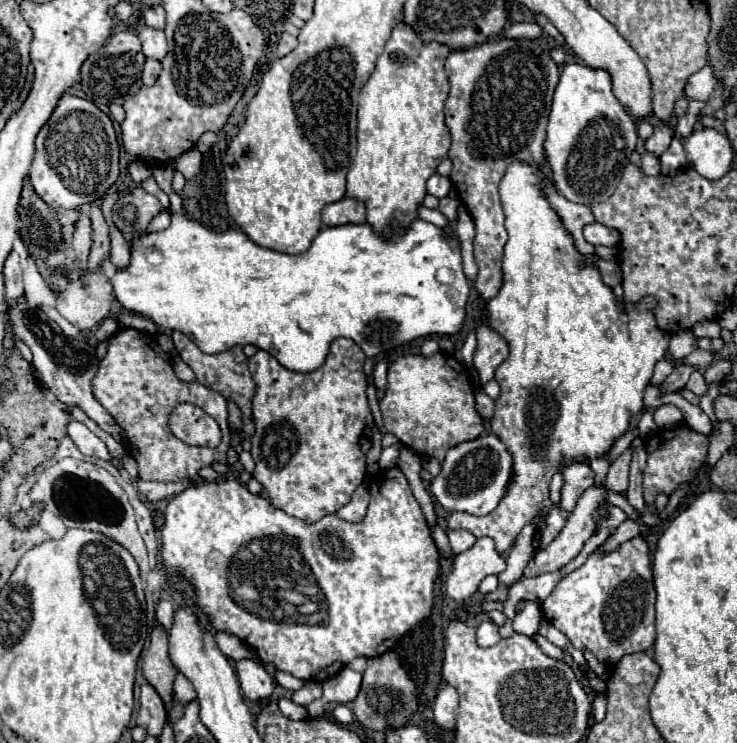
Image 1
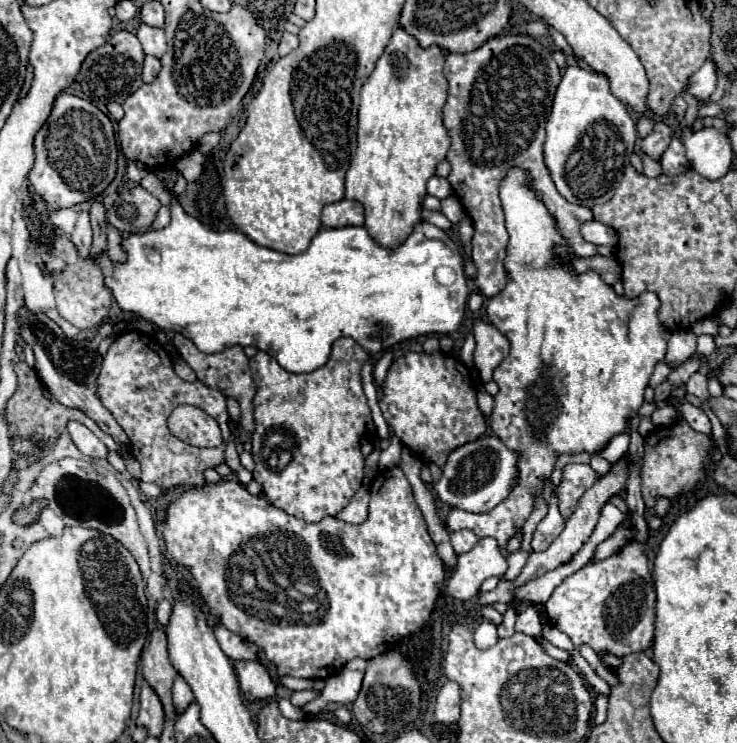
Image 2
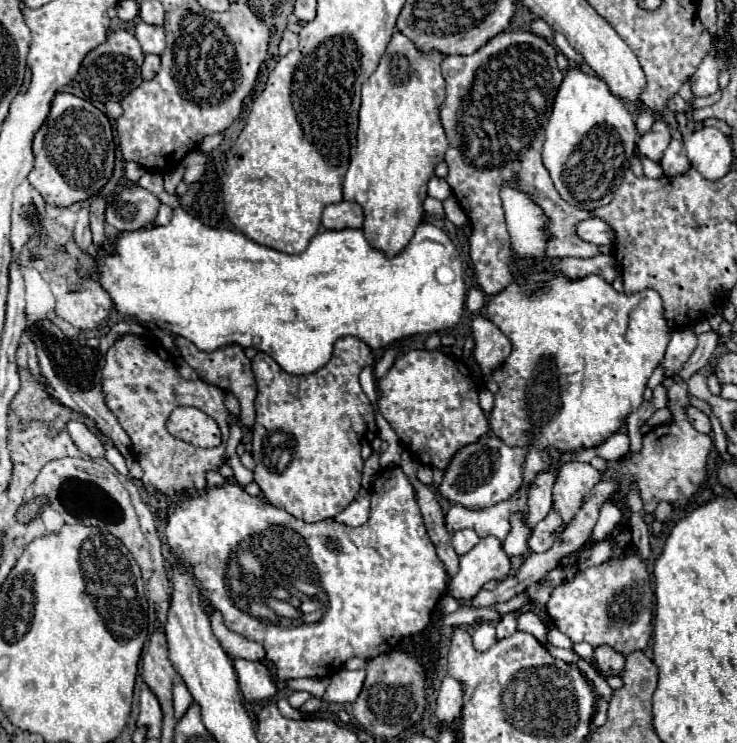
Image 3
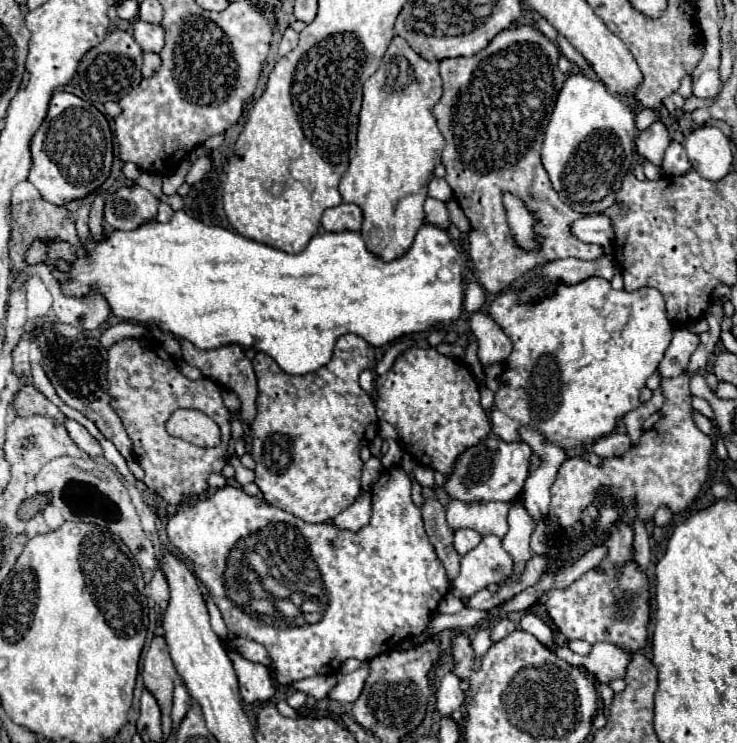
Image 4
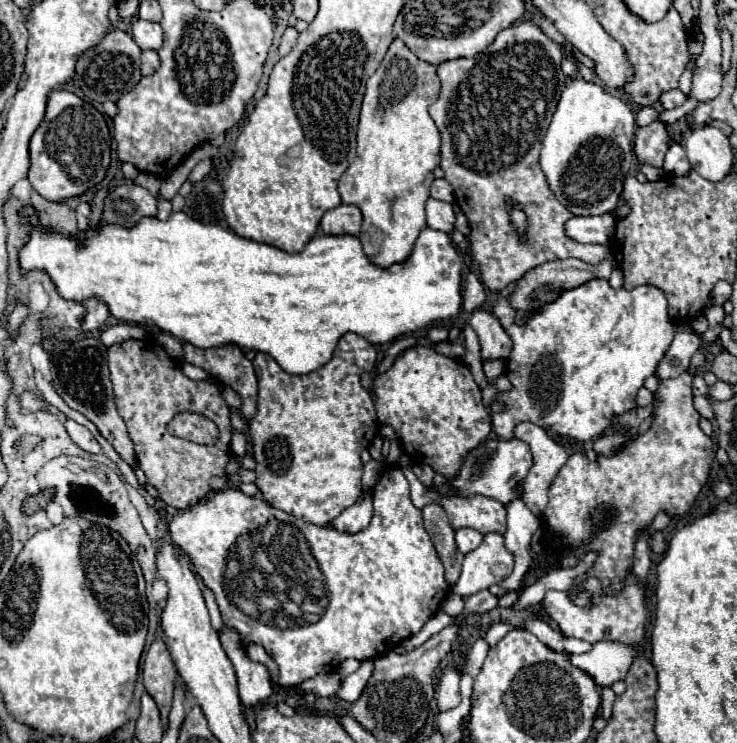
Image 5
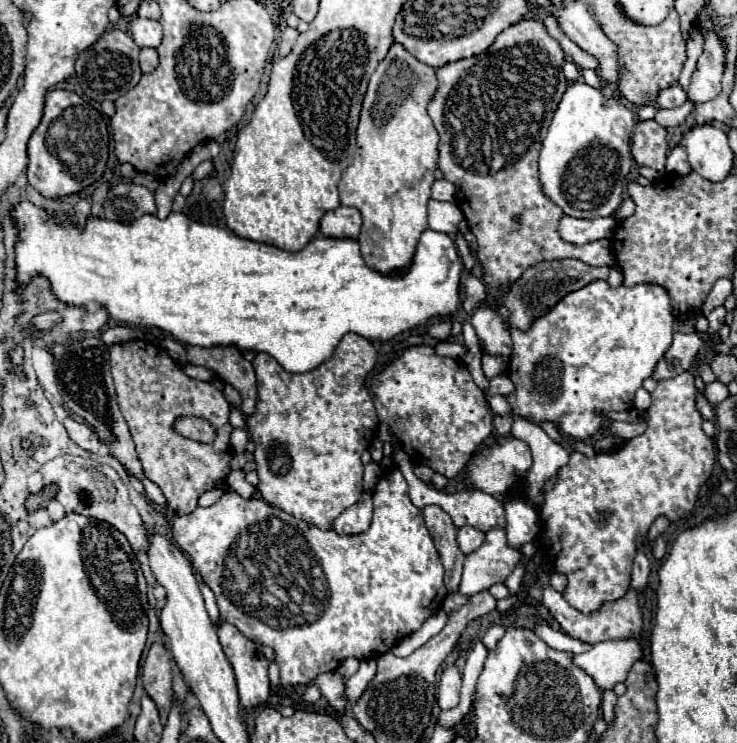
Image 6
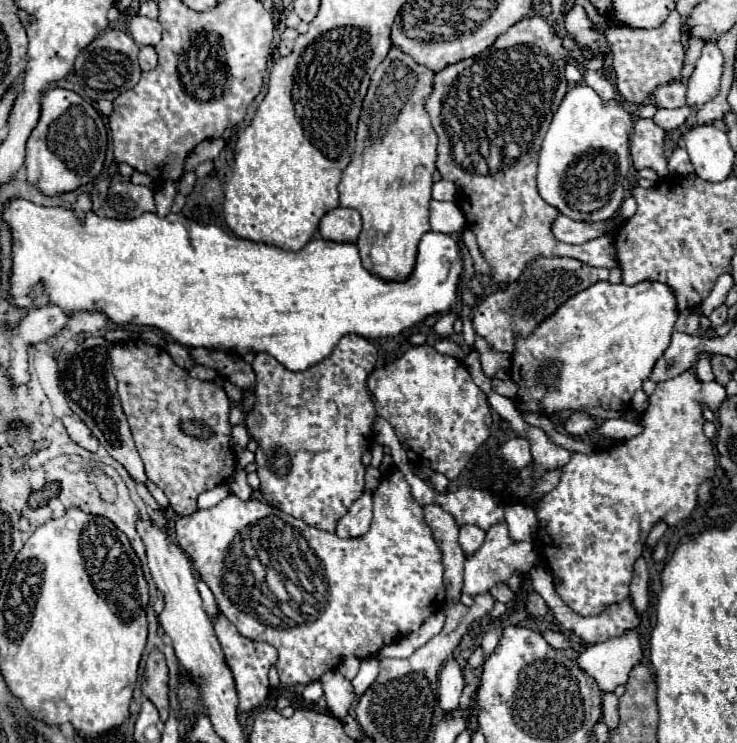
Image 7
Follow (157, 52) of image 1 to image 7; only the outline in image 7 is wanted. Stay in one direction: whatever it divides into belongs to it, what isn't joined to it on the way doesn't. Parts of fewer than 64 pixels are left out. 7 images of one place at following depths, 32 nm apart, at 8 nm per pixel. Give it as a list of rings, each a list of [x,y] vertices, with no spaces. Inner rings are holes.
[[[134,14],[130,18],[128,30],[138,46],[144,46],[144,44],[156,46],[162,38],[162,26],[158,24],[158,20],[150,20],[150,18],[140,16],[140,14]]]

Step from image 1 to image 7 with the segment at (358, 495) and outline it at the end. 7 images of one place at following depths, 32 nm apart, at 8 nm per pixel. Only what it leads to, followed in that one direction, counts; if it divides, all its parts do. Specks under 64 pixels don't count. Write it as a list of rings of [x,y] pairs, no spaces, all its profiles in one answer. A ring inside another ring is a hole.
[[[364,492],[354,504],[352,508],[346,512],[346,516],[340,518],[336,534],[340,538],[356,538],[356,536],[364,536],[370,528],[372,522],[372,496],[368,492]]]

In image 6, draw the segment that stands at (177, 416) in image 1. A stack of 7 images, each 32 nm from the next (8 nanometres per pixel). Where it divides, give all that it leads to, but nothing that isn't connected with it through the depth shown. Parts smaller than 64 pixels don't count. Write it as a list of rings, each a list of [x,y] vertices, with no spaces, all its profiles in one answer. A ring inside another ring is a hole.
[[[194,416],[179,418],[174,424],[176,432],[180,432],[186,438],[198,440],[198,442],[212,442],[214,440],[214,428],[208,424],[208,421]]]

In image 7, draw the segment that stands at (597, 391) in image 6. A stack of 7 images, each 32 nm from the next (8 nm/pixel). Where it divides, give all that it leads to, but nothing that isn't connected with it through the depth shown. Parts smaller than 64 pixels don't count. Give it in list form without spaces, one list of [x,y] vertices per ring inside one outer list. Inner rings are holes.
[[[592,284],[544,320],[532,336],[516,340],[510,366],[510,378],[520,388],[516,406],[540,414],[594,406],[624,410],[668,348],[676,318],[676,294],[668,284]],[[574,414],[564,424],[566,424],[568,434],[572,434],[572,436],[588,436],[596,428],[594,420],[590,416],[586,416],[586,414]]]

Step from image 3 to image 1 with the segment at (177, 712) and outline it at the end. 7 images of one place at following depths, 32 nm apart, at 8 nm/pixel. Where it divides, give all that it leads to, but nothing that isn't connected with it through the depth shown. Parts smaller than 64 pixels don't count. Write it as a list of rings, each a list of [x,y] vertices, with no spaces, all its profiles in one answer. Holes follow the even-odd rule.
[[[178,672],[176,682],[174,682],[174,700],[180,702],[182,706],[186,706],[186,704],[190,704],[194,698],[196,698],[196,692],[194,692],[192,684]]]

